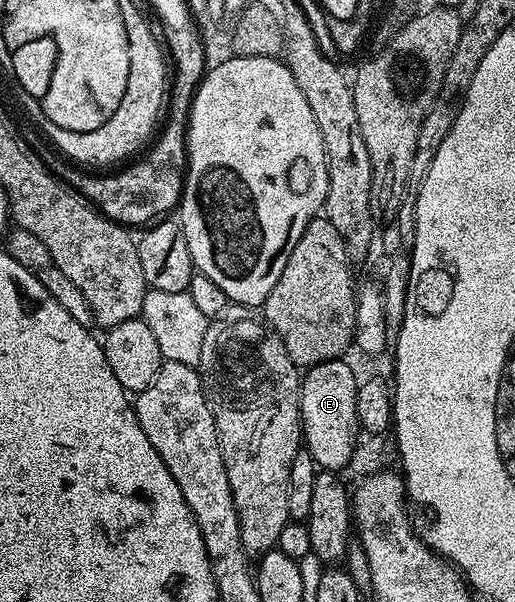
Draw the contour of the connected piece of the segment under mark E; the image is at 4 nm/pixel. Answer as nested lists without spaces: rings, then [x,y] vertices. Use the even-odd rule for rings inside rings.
[[[337,359],[313,365],[300,382],[298,416],[302,441],[317,466],[324,471],[344,471],[348,464],[353,464],[356,437],[361,432],[356,410],[358,376],[346,362]]]

